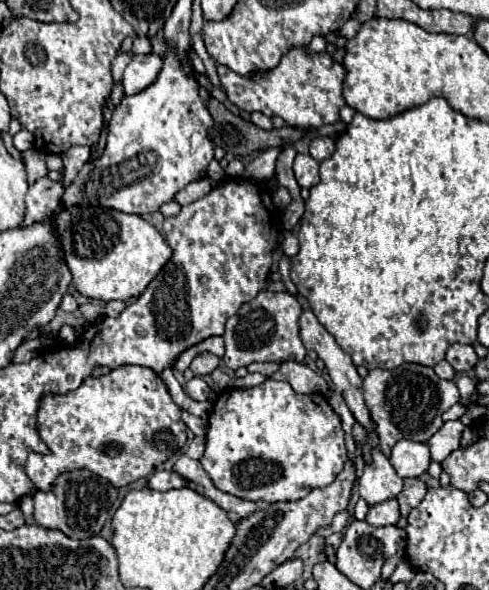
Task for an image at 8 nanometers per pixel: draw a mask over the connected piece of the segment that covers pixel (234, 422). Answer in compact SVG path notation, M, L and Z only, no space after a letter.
M267 379L263 385L251 389L223 391L209 417L207 449L201 465L217 489L247 501L297 501L311 489L327 487L335 481L347 459L345 439L339 415L331 409L323 395L299 395L287 381Z

